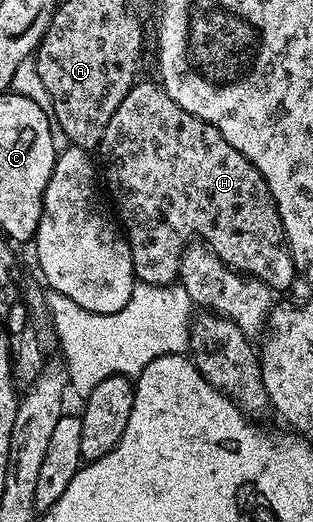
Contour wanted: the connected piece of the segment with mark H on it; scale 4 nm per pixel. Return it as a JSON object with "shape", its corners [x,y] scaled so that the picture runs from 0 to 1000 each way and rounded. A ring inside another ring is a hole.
{"shape":[[[454,157],[419,167],[412,180],[399,180],[387,203],[374,203],[361,226],[348,226],[348,241],[335,241],[335,257],[323,278],[323,293],[329,291],[323,330],[326,335],[329,330],[342,335],[342,360],[355,366],[355,383],[367,389],[371,402],[380,404],[374,421],[399,446],[406,467],[415,471],[419,485],[428,490],[428,527],[463,544],[546,544],[569,531],[585,479],[620,454],[629,454],[671,471],[677,481],[735,513],[840,536],[869,556],[923,550],[942,536],[942,521],[949,529],[942,492],[933,490],[930,477],[917,473],[917,452],[904,446],[904,427],[891,416],[872,372],[859,364],[847,341],[821,326],[821,318],[808,318],[808,310],[796,310],[796,303],[773,299],[716,264],[700,245],[687,245],[668,234],[604,218],[534,176],[511,172],[505,167],[495,169],[466,169]]]}

